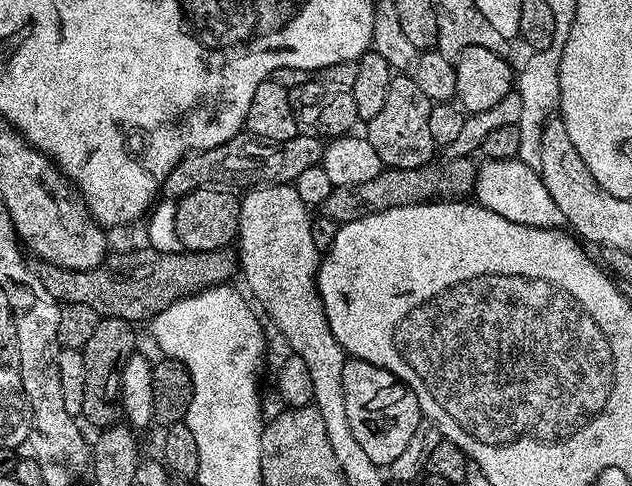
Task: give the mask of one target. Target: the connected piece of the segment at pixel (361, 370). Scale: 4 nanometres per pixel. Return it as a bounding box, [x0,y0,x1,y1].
[341,358,421,465]

